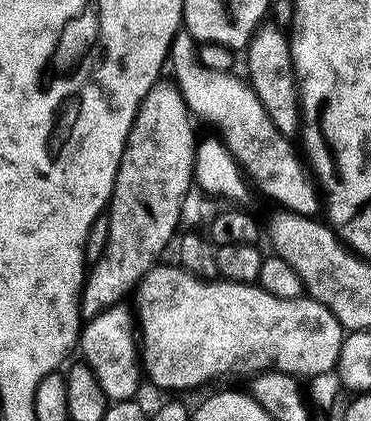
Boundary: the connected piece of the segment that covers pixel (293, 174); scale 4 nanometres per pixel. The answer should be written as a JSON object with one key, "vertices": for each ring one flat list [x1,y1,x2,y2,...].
{"vertices":[[183,27,177,32,173,46,169,48,167,65,170,70,173,68,172,80,181,90,190,114,197,119,203,117,221,129,219,131,229,153,254,186,257,184,282,210,304,217,320,214,320,209,322,212,323,201,319,196,318,186,302,154,298,150,297,154,293,150,294,142,284,137,275,123,271,123,271,115,263,111,263,103,259,103,252,85,242,78,241,82,239,78,233,77,232,72,207,71,199,63,193,36]]}

